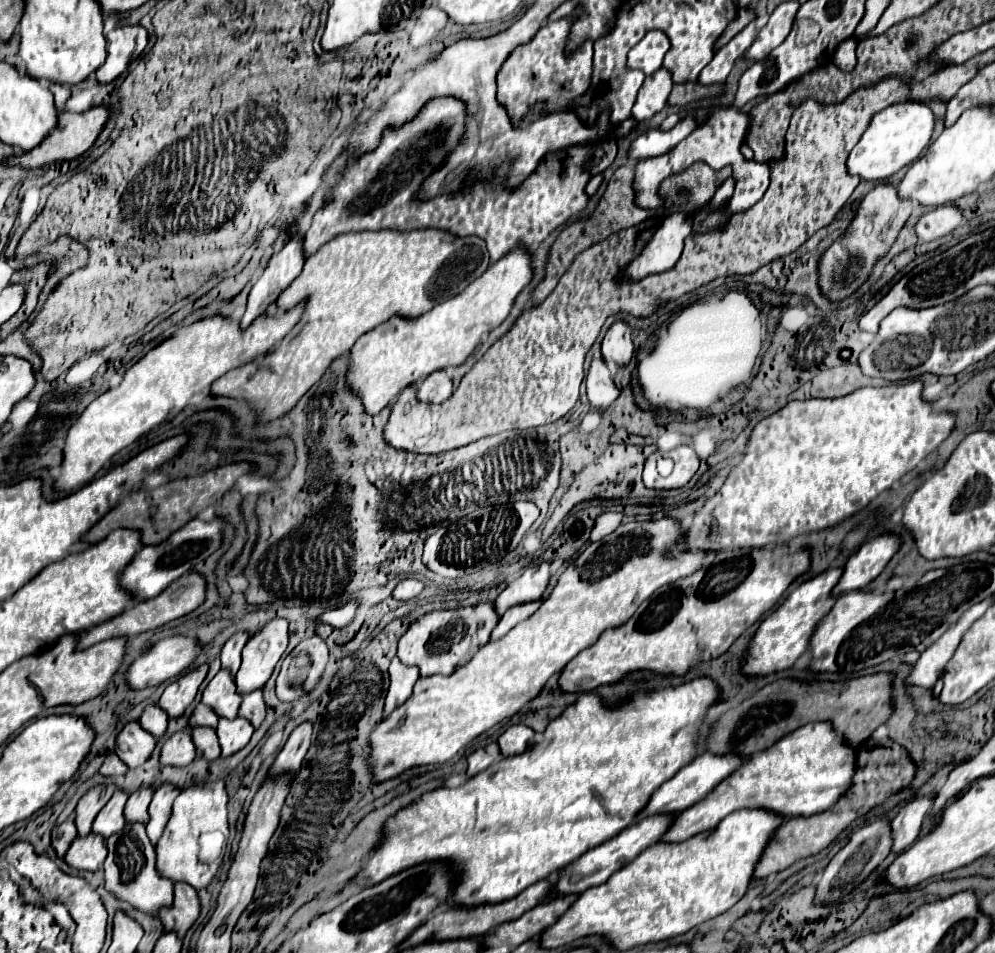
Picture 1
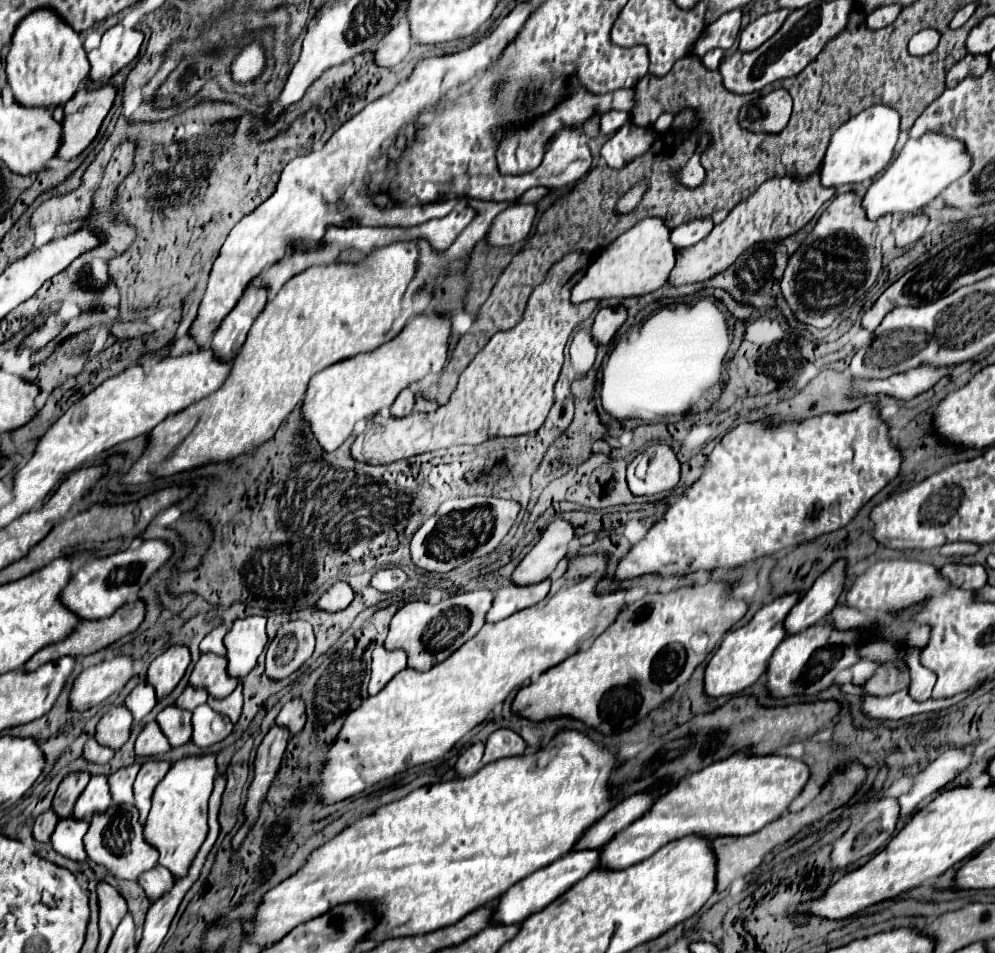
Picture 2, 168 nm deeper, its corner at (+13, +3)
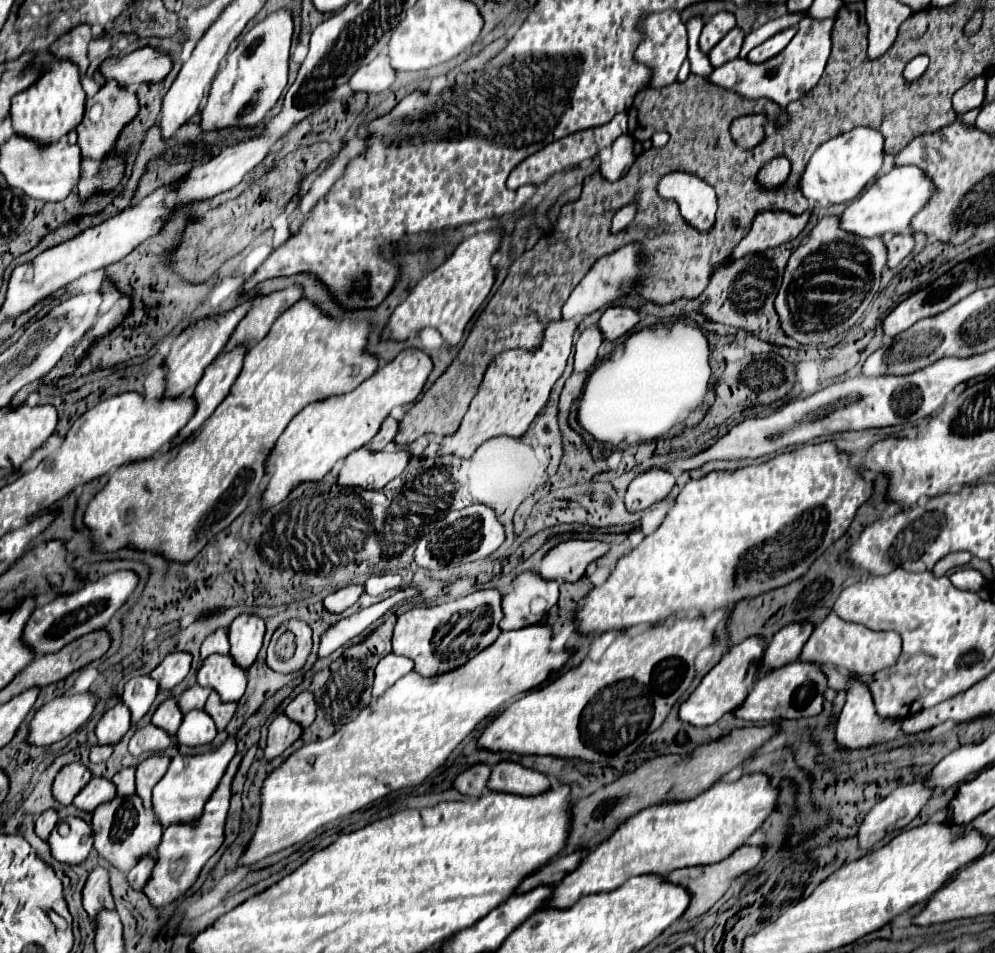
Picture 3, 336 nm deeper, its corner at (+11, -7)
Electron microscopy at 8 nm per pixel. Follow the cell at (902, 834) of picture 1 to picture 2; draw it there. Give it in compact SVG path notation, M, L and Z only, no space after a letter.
M949 750L943 752L935 762L931 762L919 776L913 788L907 794L901 794L899 806L901 806L901 818L907 818L915 812L915 808L933 792L943 788L947 782L951 782L961 770L965 770L971 762L971 754L965 754L961 750Z

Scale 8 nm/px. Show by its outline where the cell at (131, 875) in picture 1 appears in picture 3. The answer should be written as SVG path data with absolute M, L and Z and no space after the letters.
M131 794L127 798L115 796L113 800L99 804L97 810L93 812L91 828L95 838L95 850L99 852L99 856L105 858L115 868L119 868L121 872L129 872L137 864L139 856L149 854L153 848L157 848L163 834L159 818L155 816L153 810L143 808L143 802L137 794Z

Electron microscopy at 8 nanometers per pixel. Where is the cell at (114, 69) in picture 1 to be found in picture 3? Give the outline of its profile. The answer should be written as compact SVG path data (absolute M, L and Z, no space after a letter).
M145 46L127 56L105 60L101 72L107 78L115 78L121 86L137 88L139 84L163 82L171 68L173 58L167 52L159 52L151 46Z

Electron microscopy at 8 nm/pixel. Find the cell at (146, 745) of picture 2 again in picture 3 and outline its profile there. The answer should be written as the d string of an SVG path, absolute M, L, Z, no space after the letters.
M147 724L131 736L129 752L133 756L141 756L147 752L163 752L171 742L173 742L173 738L165 730L159 730L157 726Z

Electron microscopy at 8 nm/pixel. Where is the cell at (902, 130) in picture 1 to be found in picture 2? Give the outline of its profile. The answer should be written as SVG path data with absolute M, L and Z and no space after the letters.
M873 106L849 118L831 136L831 144L821 164L821 184L841 186L841 184L863 182L863 180L877 176L891 162L895 144L901 134L899 126L901 126L901 116L899 112L895 112L895 108L889 108L889 106Z

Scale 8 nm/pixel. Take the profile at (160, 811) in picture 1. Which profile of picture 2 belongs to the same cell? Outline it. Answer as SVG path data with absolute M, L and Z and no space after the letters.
M149 760L141 766L141 770L137 774L137 780L135 780L135 806L139 810L141 824L145 824L145 820L147 820L153 792L157 788L157 784L165 778L169 766L171 764L163 762L163 760Z

